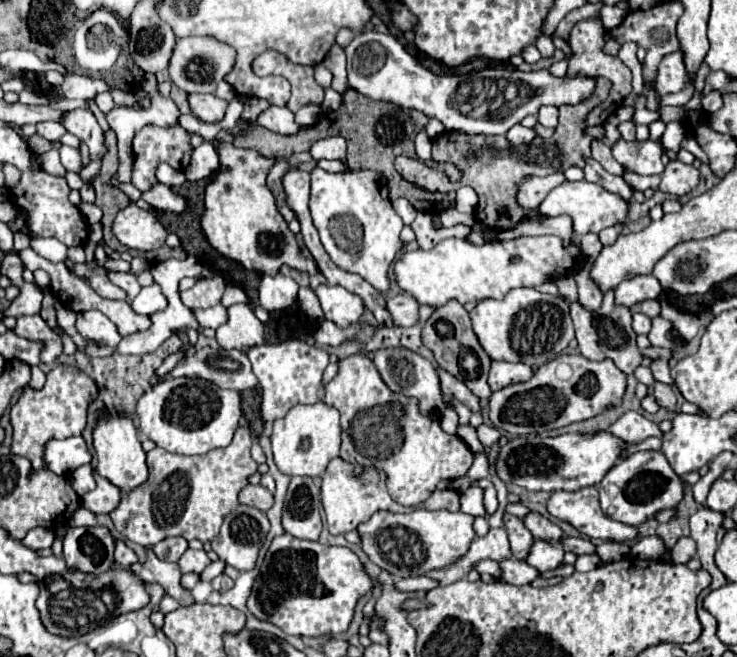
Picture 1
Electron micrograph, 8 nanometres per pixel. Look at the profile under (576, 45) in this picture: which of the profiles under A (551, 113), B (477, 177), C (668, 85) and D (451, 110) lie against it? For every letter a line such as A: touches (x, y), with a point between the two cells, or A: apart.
A: apart
B: touches (587, 118)
C: apart
D: touches (580, 74)

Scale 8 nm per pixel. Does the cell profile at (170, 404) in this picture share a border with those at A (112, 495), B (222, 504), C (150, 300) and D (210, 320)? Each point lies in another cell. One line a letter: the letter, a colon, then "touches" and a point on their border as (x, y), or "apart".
A: apart
B: touches (198, 454)
C: apart
D: apart

